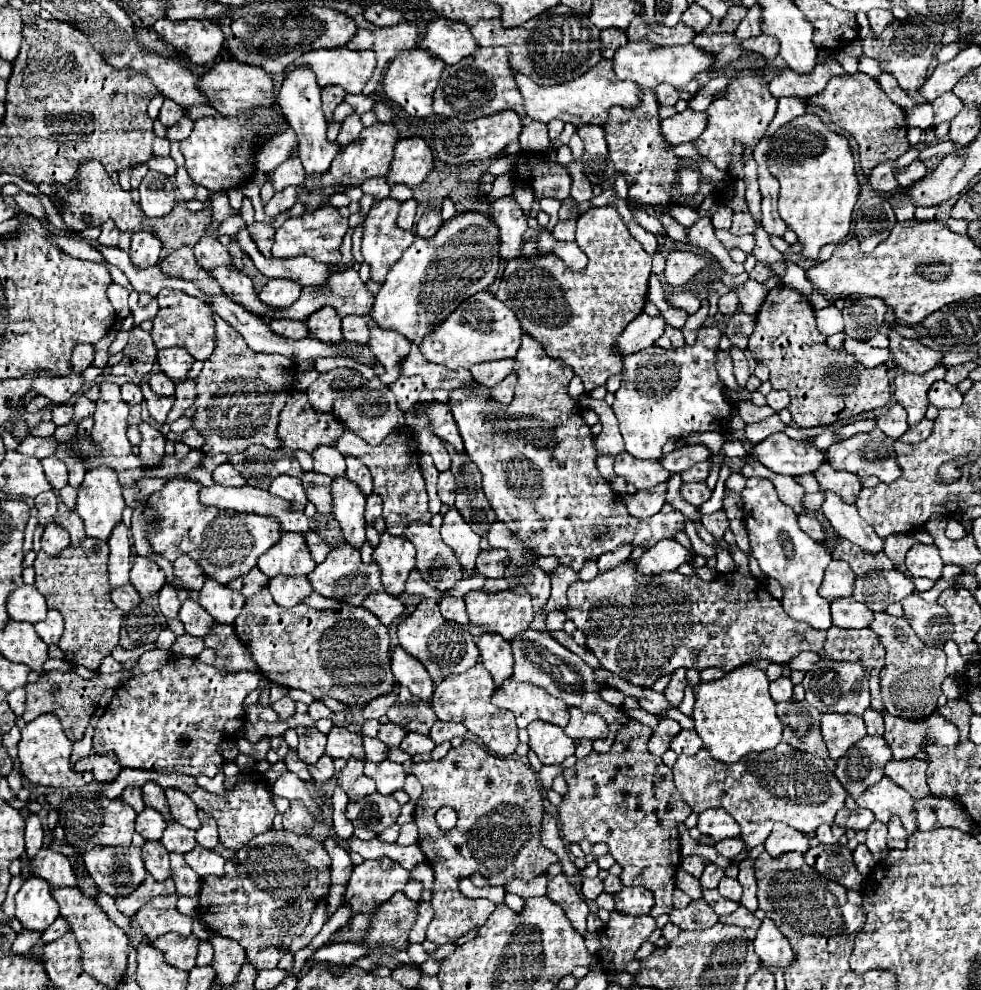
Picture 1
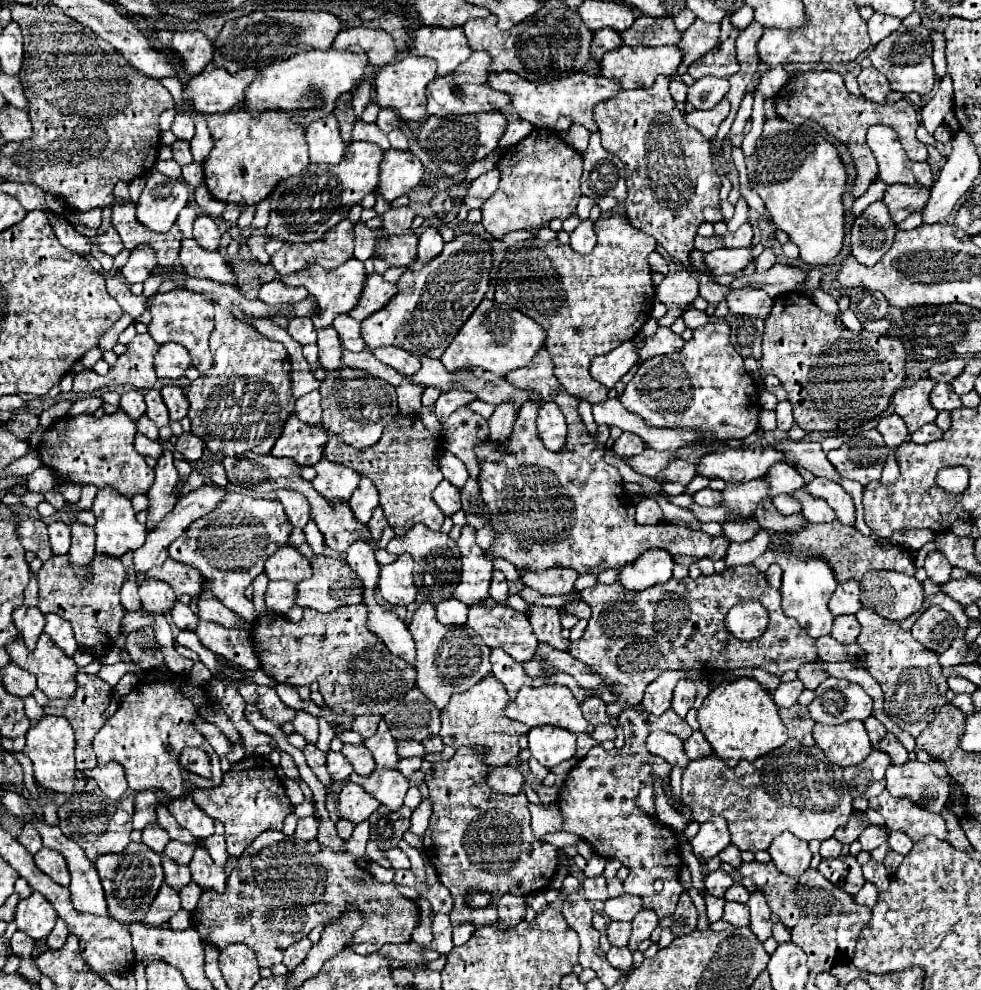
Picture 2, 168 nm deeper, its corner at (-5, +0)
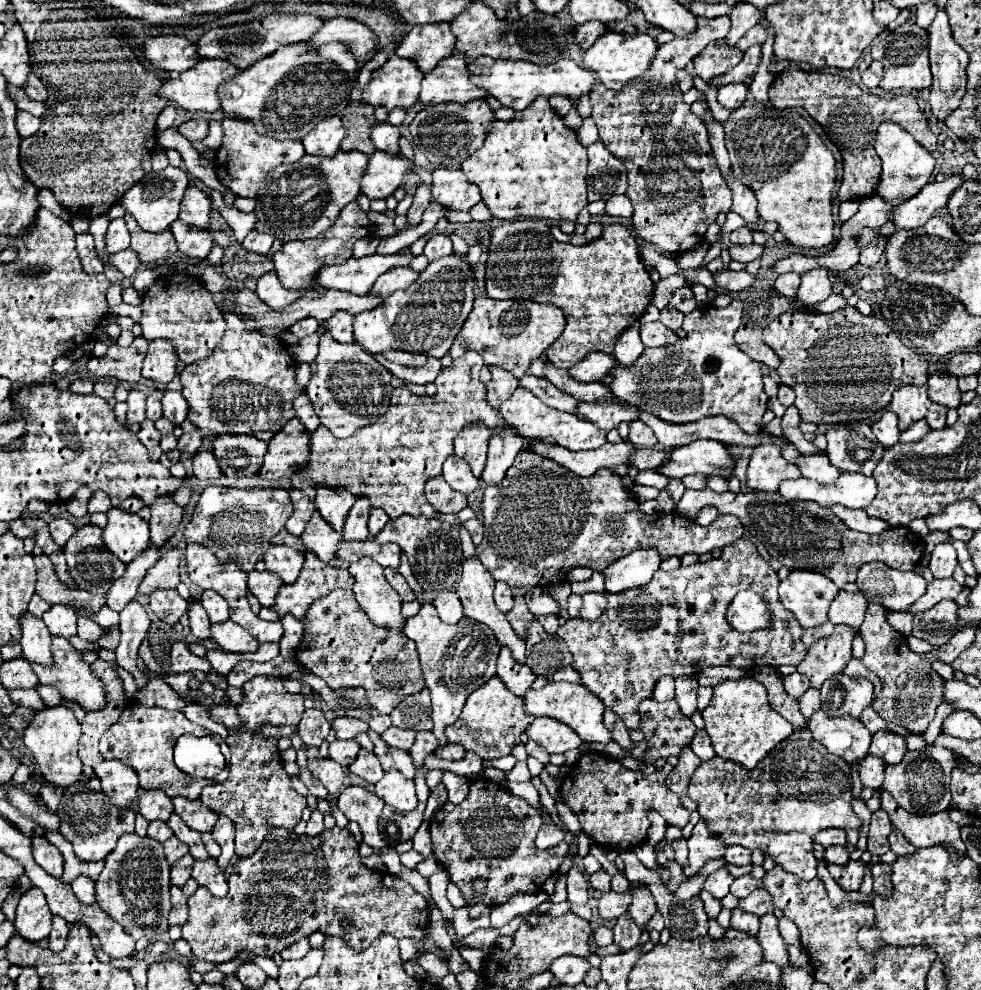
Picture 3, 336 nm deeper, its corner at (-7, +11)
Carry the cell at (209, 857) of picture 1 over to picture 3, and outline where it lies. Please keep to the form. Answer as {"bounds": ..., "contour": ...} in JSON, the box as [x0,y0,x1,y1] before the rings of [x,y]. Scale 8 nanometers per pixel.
{"bounds":[192,858,228,898],"contour":[[[214,858],[204,860],[204,862],[196,860],[196,862],[194,862],[194,870],[192,870],[192,878],[194,878],[200,886],[208,888],[208,890],[212,892],[212,896],[222,898],[222,896],[228,894],[228,882],[226,882],[224,874],[220,872],[220,868],[216,866],[216,860],[214,860]]]}

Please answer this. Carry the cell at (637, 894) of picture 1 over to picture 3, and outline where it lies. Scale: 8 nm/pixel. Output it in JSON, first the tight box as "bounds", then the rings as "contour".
{"bounds":[596,890,630,920],"contour":[[[610,890],[610,892],[606,892],[606,894],[600,896],[596,910],[598,910],[600,918],[616,920],[616,918],[620,918],[626,912],[628,904],[630,904],[630,892],[618,894],[618,892]]]}

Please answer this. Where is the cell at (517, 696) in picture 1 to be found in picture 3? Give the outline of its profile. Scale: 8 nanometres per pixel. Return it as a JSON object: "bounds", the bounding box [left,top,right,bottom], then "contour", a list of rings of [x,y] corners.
{"bounds":[524,680,612,746],"contour":[[[550,680],[550,684],[546,684],[542,690],[528,690],[524,696],[524,702],[526,702],[526,712],[534,716],[550,716],[568,724],[584,742],[598,742],[606,746],[612,740],[610,730],[602,724],[602,714],[604,714],[602,700],[598,700],[598,696],[594,696],[582,684]]]}

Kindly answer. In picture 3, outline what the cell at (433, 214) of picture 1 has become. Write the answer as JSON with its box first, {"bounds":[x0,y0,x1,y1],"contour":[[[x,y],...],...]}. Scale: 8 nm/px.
{"bounds":[424,236,452,260],"contour":[[[432,236],[424,248],[424,256],[430,260],[438,260],[442,256],[450,256],[452,254],[452,240],[448,236]]]}

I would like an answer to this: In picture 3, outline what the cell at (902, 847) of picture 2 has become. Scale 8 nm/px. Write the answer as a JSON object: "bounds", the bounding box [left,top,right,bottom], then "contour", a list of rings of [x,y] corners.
{"bounds":[890,832,916,856],"contour":[[[892,832],[890,834],[890,850],[894,852],[894,854],[898,854],[898,856],[910,856],[910,852],[914,852],[916,848],[900,834],[900,832]]]}

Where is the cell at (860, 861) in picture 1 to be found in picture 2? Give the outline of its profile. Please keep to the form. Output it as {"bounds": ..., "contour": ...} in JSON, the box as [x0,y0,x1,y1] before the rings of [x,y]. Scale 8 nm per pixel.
{"bounds":[862,859,890,891],"contour":[[[870,859],[868,863],[862,865],[862,871],[864,871],[866,881],[870,881],[872,885],[876,885],[878,891],[884,891],[884,889],[888,887],[888,883],[890,883],[890,873],[888,873],[888,869],[886,869],[882,863]]]}

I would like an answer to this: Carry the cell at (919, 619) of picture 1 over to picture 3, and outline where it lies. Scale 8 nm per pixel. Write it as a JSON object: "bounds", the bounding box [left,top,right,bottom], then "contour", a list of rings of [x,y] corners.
{"bounds":[912,600,958,646],"contour":[[[950,600],[938,602],[934,608],[916,614],[912,624],[912,636],[930,642],[932,646],[946,644],[956,634],[956,612],[958,604]]]}

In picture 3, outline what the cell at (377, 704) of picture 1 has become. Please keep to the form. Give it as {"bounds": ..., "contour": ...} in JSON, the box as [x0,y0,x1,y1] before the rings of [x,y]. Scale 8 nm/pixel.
{"bounds":[332,718,368,740],"contour":[[[334,718],[332,730],[336,732],[338,740],[350,740],[356,738],[360,732],[368,732],[368,724],[358,718]]]}

